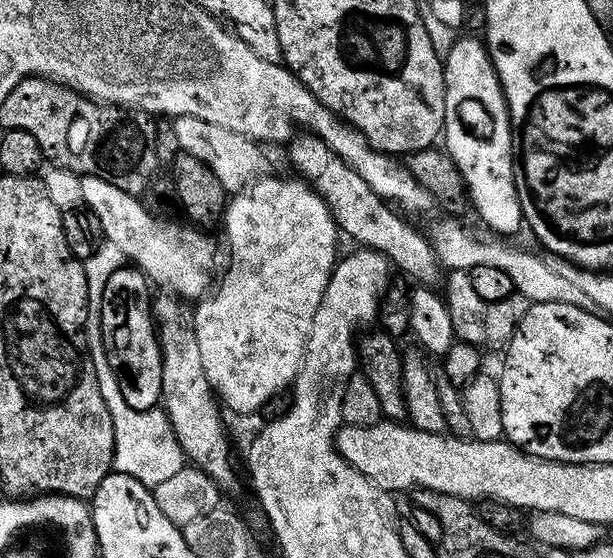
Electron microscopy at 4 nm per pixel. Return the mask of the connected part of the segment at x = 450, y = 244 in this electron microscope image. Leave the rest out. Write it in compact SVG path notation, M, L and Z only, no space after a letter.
M444 217L441 223L436 223L430 230L430 242L440 259L441 268L448 271L466 271L478 265L494 265L494 269L502 269L510 277L515 294L526 297L531 303L561 303L562 305L578 305L578 309L596 311L594 301L582 293L582 289L576 288L567 277L562 277L555 266L550 262L546 263L538 256L528 251L518 251L512 247L506 247L505 242L487 243L484 239L478 239L471 235L466 228L455 223L455 218Z

